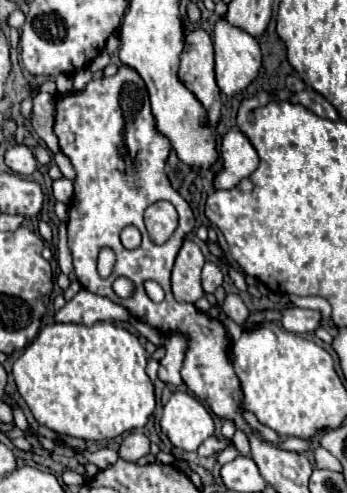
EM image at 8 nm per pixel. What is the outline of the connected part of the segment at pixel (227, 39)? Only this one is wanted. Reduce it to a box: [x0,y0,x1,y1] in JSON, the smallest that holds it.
[214,20,260,98]

